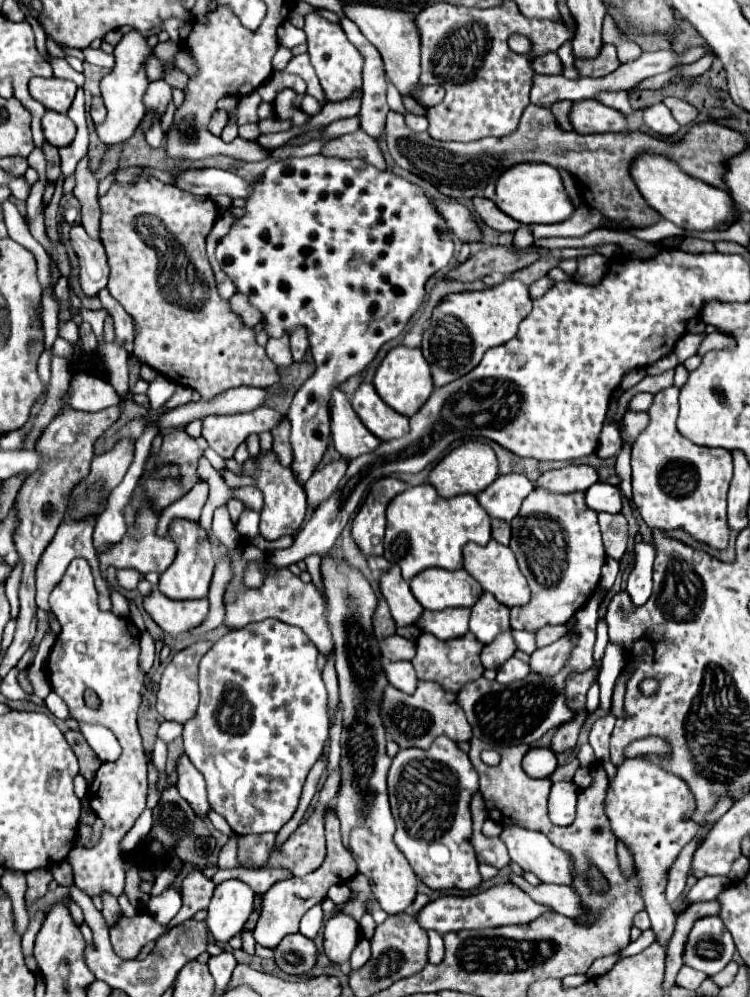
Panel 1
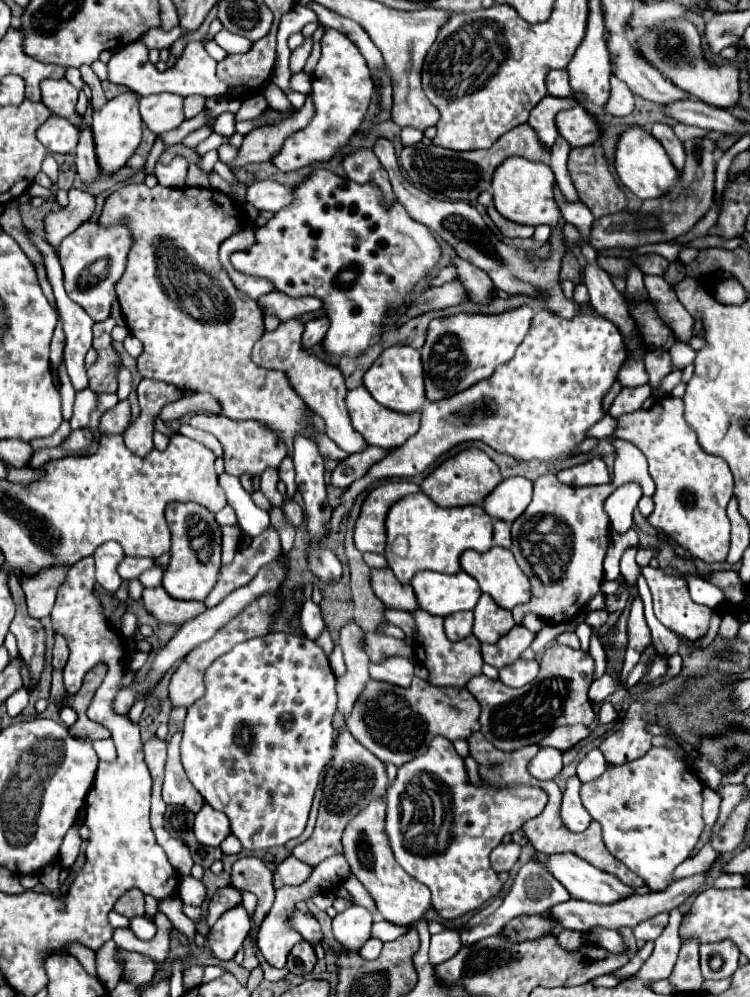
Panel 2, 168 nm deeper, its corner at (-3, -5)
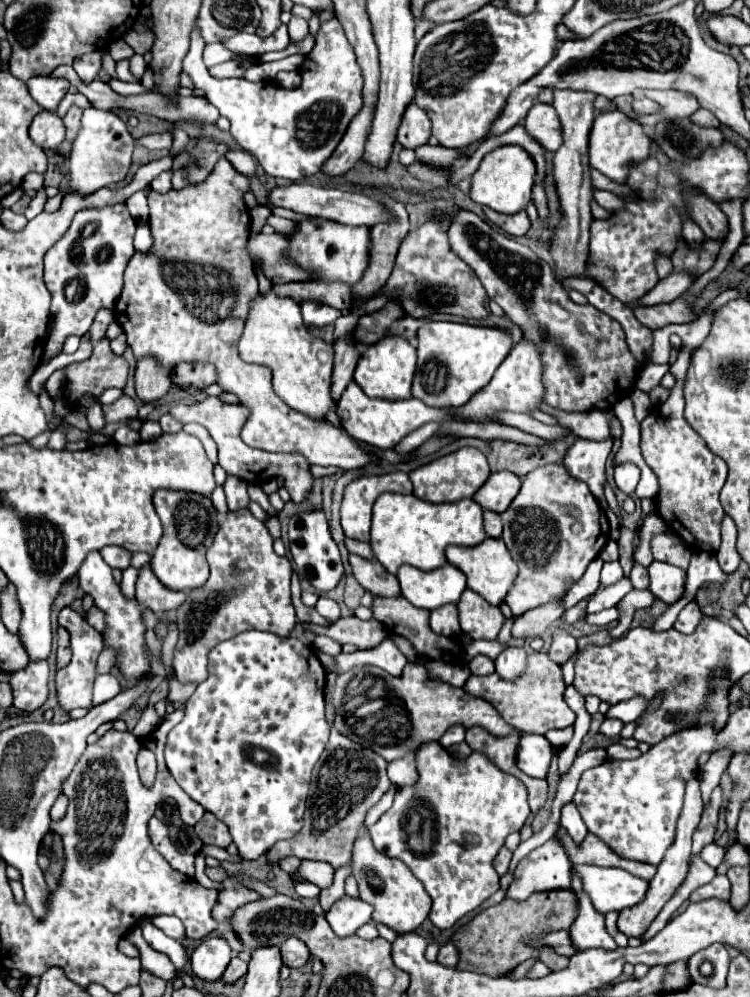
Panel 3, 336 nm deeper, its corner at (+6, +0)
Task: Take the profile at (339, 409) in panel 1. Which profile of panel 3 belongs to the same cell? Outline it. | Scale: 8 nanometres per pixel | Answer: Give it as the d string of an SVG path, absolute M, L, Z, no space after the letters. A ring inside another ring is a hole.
M274 290L266 294L258 294L254 302L250 302L246 326L238 344L240 356L246 362L256 362L272 368L272 384L274 392L294 410L304 412L316 420L324 420L326 412L334 408L330 396L330 374L332 374L332 358L334 346L316 338L308 332L302 322L300 306L290 298L280 298ZM314 362L318 366L314 370ZM318 394L318 400L316 400Z

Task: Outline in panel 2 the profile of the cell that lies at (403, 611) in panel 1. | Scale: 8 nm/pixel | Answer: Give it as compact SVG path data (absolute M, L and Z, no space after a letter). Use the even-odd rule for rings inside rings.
M391 569L371 571L371 585L375 595L385 603L387 609L399 609L407 613L413 613L415 609L419 609L413 587L399 583Z

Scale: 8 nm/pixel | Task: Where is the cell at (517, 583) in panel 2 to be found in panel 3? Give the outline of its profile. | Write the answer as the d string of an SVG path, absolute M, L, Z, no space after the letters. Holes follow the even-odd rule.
M486 538L482 544L474 548L464 548L464 546L448 546L446 548L446 558L450 564L460 568L466 578L468 578L468 588L478 592L486 602L492 606L498 606L504 602L510 586L514 584L514 578L518 574L518 564L512 560L506 544L500 538Z

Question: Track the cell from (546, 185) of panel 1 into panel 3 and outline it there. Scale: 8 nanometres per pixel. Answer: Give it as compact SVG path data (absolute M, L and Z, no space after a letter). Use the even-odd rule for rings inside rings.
M498 146L492 152L488 152L478 170L472 174L470 184L470 198L476 204L488 206L502 214L516 214L520 210L526 210L526 204L532 200L532 186L536 184L536 164L532 156L522 146Z

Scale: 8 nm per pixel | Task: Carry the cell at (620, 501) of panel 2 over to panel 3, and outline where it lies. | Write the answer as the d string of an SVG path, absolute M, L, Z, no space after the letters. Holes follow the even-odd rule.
M630 462L614 466L614 482L624 494L632 494L638 480L640 480L640 468L638 466L634 466Z

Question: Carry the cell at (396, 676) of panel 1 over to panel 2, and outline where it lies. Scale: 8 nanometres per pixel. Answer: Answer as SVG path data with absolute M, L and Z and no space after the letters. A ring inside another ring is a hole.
M395 657L395 659L385 659L383 663L371 663L369 673L373 679L395 683L399 687L409 687L413 679L413 667L415 663L405 657Z

